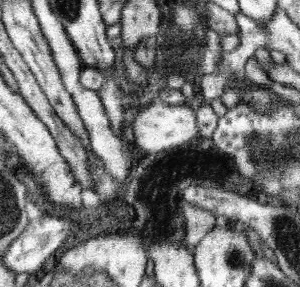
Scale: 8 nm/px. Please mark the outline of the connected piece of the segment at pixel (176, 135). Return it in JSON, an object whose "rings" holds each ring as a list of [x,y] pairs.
{"rings":[[[155,102],[153,106],[143,108],[143,114],[137,112],[133,118],[133,134],[135,137],[134,145],[139,150],[148,154],[164,154],[170,148],[183,146],[189,141],[193,141],[195,136],[200,136],[197,126],[195,104],[189,102],[185,105],[159,104]]]}

